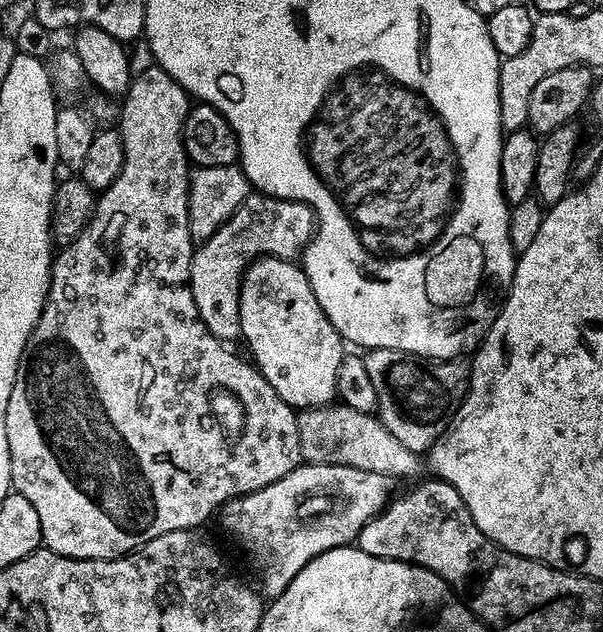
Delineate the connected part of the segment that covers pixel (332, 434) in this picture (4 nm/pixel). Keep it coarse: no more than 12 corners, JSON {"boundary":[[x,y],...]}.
{"boundary":[[342,404],[300,410],[307,464],[392,479],[419,470],[374,413]]}

